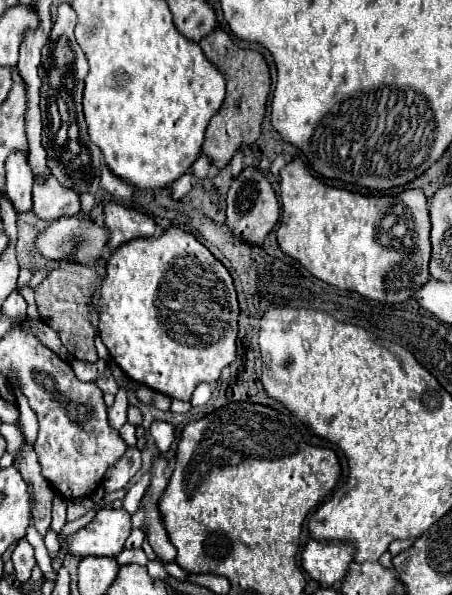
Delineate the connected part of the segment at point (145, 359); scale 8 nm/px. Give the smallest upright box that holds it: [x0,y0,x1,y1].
[99,226,239,400]

